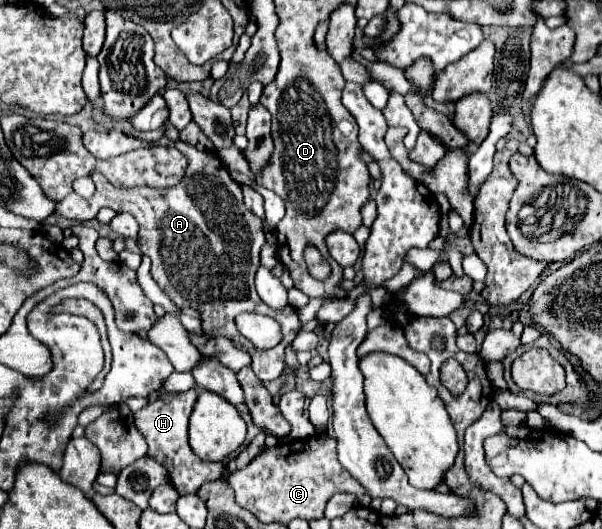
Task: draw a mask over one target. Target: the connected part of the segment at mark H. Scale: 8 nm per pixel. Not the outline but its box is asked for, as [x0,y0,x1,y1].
[135,387,225,495]

